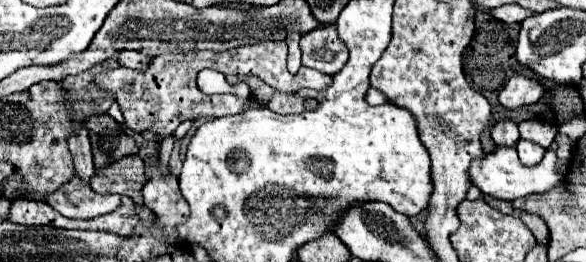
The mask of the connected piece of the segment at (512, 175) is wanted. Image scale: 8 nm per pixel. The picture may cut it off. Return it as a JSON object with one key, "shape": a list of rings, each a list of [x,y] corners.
{"shape":[[[496,147],[494,153],[486,155],[484,159],[472,161],[472,167],[470,167],[472,185],[478,185],[484,195],[492,195],[492,197],[504,199],[504,201],[514,201],[518,197],[526,197],[532,193],[546,193],[564,179],[566,179],[566,175],[562,171],[558,171],[558,157],[556,152],[551,149],[546,150],[542,163],[538,163],[536,167],[522,165],[514,147]]]}

